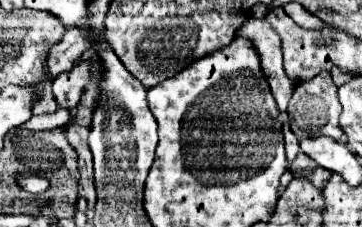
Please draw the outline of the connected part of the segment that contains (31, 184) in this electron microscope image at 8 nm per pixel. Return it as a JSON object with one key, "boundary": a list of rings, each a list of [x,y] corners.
{"boundary":[[[20,173],[18,177],[18,185],[28,191],[28,193],[44,193],[50,189],[50,181],[46,177],[38,177],[38,175],[32,175],[32,173]]]}

